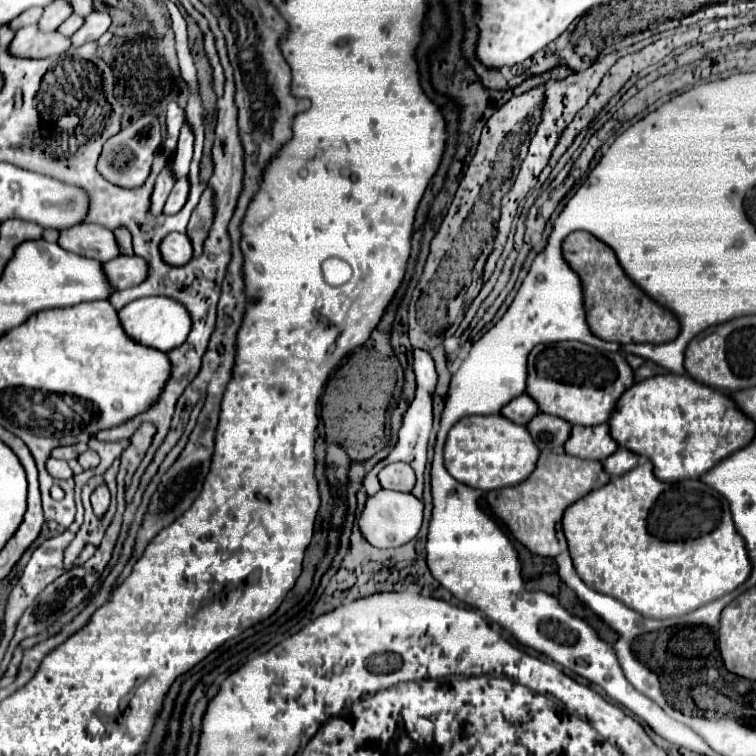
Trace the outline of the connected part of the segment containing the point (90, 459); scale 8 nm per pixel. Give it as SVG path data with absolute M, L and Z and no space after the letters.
M85 450L85 452L81 452L79 456L77 456L77 460L79 460L79 464L83 466L83 468L95 468L97 464L99 464L99 456L97 456L97 452L95 450Z

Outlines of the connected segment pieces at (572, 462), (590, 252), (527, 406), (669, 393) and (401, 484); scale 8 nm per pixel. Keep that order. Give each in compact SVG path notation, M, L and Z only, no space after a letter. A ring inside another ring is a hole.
M541 452L535 470L525 482L511 488L487 492L487 504L491 512L509 528L513 538L519 540L533 554L557 556L559 552L567 550L567 542L561 528L561 516L565 508L589 494L593 488L599 488L607 482L609 476L603 472L601 462L579 460L569 454Z
M573 232L563 244L563 260L577 272L583 288L583 306L589 330L607 342L619 344L665 344L679 334L679 322L663 306L651 302L621 270L615 252L589 232ZM665 340L665 342L663 342Z
M521 394L517 398L513 398L507 408L501 408L501 414L515 422L515 424L527 424L527 420L531 420L531 416L535 416L539 412L539 408L535 408L535 402L527 396L527 394Z
M679 374L651 376L627 388L627 392L623 392L623 396L615 404L615 410L609 418L609 430L611 438L621 448L627 448L639 456L647 456L653 462L655 476L663 482L699 478L729 454L745 448L755 436L755 424L735 406L735 402L731 402L729 396L709 386L703 386L689 376Z
M393 462L393 464L387 464L379 474L379 484L383 488L389 488L389 490L397 490L397 492L411 492L411 488L415 486L415 474L411 470L409 464L403 464L403 462Z

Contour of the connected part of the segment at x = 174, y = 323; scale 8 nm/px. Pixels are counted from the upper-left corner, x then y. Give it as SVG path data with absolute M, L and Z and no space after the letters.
M163 296L133 300L131 304L119 310L119 320L125 328L125 334L131 340L161 352L169 352L171 348L177 348L179 344L183 344L183 340L187 338L187 332L191 330L191 318L187 316L187 312L183 312L183 304L175 304L173 300L165 300Z

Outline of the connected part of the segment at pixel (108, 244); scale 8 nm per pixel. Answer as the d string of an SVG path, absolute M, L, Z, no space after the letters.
M77 224L71 228L61 230L57 244L67 250L67 252L75 252L79 256L85 258L103 258L103 260L111 260L115 256L119 256L119 248L115 242L115 236L111 230L99 226L99 224Z

